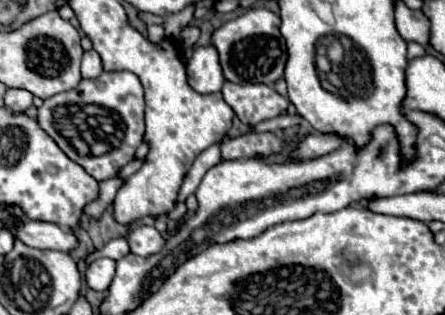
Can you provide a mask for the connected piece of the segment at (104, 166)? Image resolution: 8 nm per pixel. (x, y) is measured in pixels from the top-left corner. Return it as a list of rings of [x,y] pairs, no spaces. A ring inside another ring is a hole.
[[[112,71],[102,73],[96,79],[82,79],[76,89],[64,91],[44,101],[44,105],[38,109],[38,125],[56,141],[66,157],[84,167],[86,173],[96,181],[114,179],[118,177],[118,171],[134,159],[134,153],[144,139],[144,95],[140,79],[128,71]],[[88,117],[92,117],[94,123],[88,123]]]

